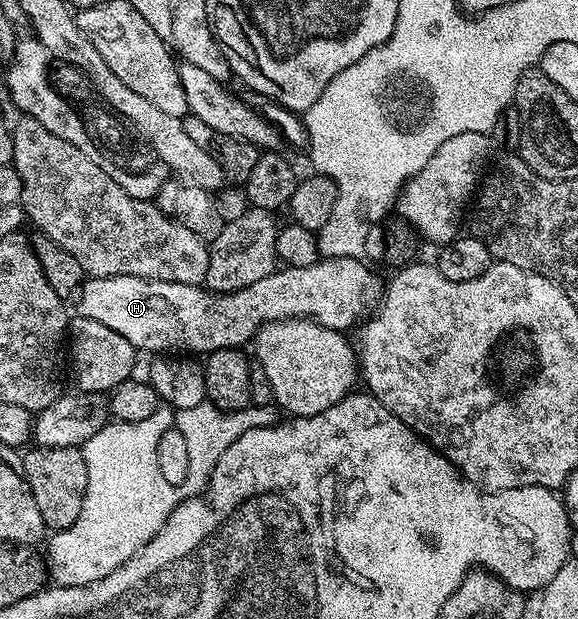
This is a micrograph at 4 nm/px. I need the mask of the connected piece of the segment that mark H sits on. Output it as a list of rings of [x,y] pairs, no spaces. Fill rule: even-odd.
[[[322,257],[312,265],[283,266],[281,269],[268,273],[260,281],[248,285],[247,288],[226,294],[214,294],[202,285],[184,285],[172,281],[141,279],[127,275],[90,277],[81,284],[82,304],[79,305],[77,314],[83,319],[100,321],[100,325],[108,325],[108,329],[116,329],[116,333],[120,333],[120,337],[128,337],[128,341],[132,341],[132,345],[139,352],[190,353],[186,351],[195,351],[199,357],[229,347],[245,348],[265,323],[274,323],[278,319],[313,319],[322,327],[345,332],[346,327],[352,326],[358,318],[361,320],[367,313],[373,312],[384,294],[383,280],[378,280],[377,273],[372,268],[365,267],[362,262],[361,258]]]

